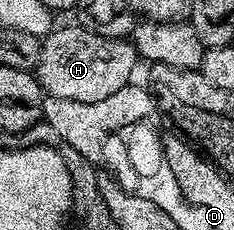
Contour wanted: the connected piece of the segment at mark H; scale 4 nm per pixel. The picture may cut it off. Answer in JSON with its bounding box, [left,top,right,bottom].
[36,25,140,103]

